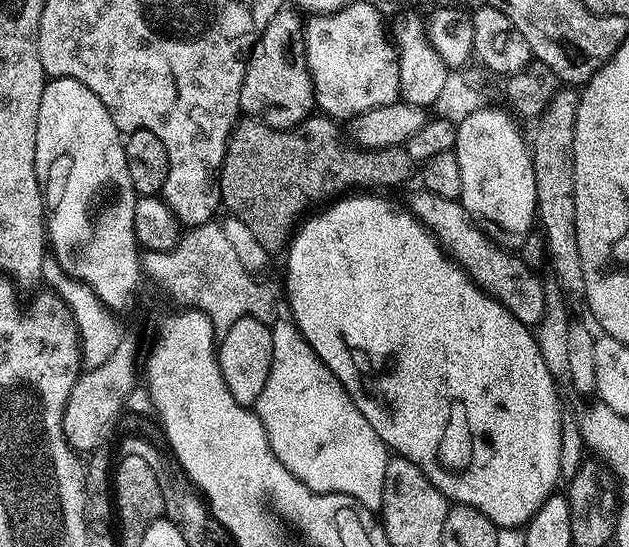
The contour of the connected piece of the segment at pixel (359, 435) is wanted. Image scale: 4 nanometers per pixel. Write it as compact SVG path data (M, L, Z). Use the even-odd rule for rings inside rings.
M279 318L274 321L272 334L272 370L268 370L268 382L264 382L264 390L260 394L256 411L264 430L268 434L268 442L276 454L276 458L304 486L314 492L331 492L344 494L360 501L369 512L377 513L382 507L382 491L384 490L384 470L388 459L388 449L380 434L368 426L368 418L356 410L352 398L344 390L344 386L324 366L324 362L308 346L302 331L294 324L293 319Z

